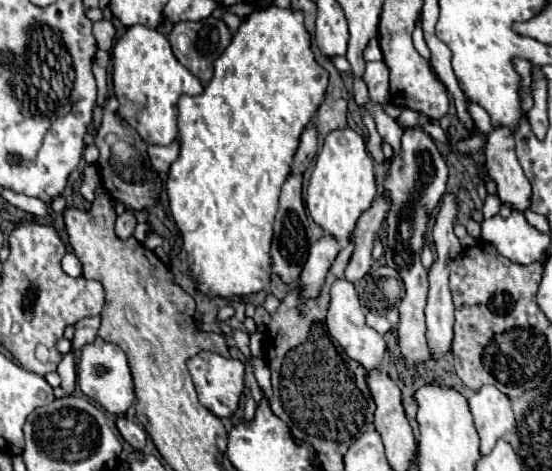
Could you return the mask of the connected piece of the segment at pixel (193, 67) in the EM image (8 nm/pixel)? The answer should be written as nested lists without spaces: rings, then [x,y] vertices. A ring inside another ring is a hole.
[[[207,17],[203,21],[195,21],[195,23],[181,21],[181,23],[175,23],[173,31],[169,33],[169,41],[171,41],[177,61],[181,65],[185,65],[195,77],[199,77],[199,81],[203,85],[207,85],[209,79],[213,77],[215,59],[225,51],[225,47],[231,41],[231,31],[225,27],[225,23],[221,19],[215,19],[215,17]]]

